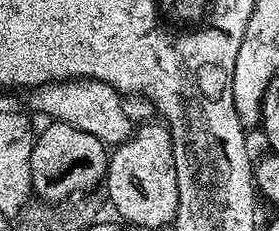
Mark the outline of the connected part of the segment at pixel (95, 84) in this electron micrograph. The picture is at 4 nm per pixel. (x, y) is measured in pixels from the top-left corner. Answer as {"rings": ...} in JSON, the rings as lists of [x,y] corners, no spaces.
{"rings":[[[73,79],[28,90],[27,103],[31,110],[41,113],[47,119],[73,125],[97,137],[108,147],[119,146],[134,134],[135,124],[126,116],[122,94],[100,79]]]}

